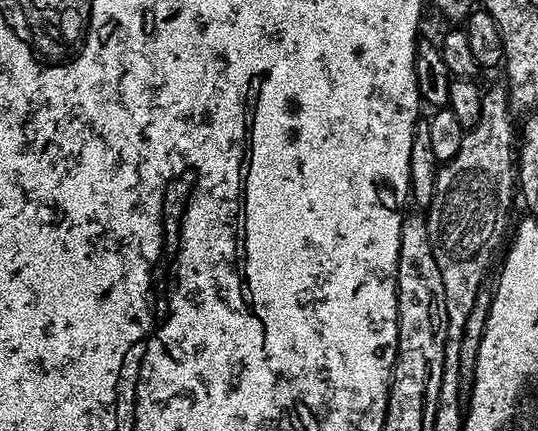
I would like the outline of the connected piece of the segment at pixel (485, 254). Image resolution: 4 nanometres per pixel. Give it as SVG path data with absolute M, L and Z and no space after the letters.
M506 84L487 89L482 98L477 123L464 132L455 158L436 172L435 194L425 211L433 259L437 259L441 283L445 283L447 351L451 355L458 354L469 311L473 311L477 295L484 288L491 256L507 229L507 208L511 205L511 191L517 185L513 164L517 129L511 126L513 110L507 100Z

